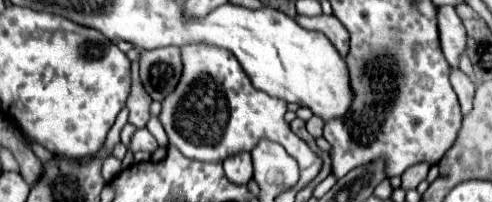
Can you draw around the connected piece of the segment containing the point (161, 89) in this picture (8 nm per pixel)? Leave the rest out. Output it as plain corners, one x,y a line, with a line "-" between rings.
164,47
144,51
140,57
142,85
154,101
168,97
182,75
182,61
178,47

